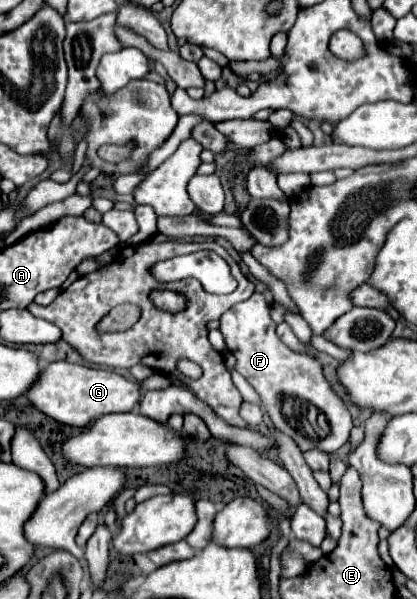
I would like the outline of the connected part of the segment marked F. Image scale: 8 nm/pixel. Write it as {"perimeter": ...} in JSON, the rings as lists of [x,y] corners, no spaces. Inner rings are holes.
{"perimeter":[[[253,293],[251,299],[237,303],[221,315],[219,331],[225,337],[227,349],[237,359],[235,371],[257,391],[273,425],[289,435],[301,451],[321,449],[325,453],[335,453],[349,439],[353,427],[351,413],[343,399],[325,381],[321,363],[309,355],[291,351],[281,343],[275,327],[277,325],[269,315],[269,303],[261,293]],[[293,399],[297,401],[293,403]]]}

